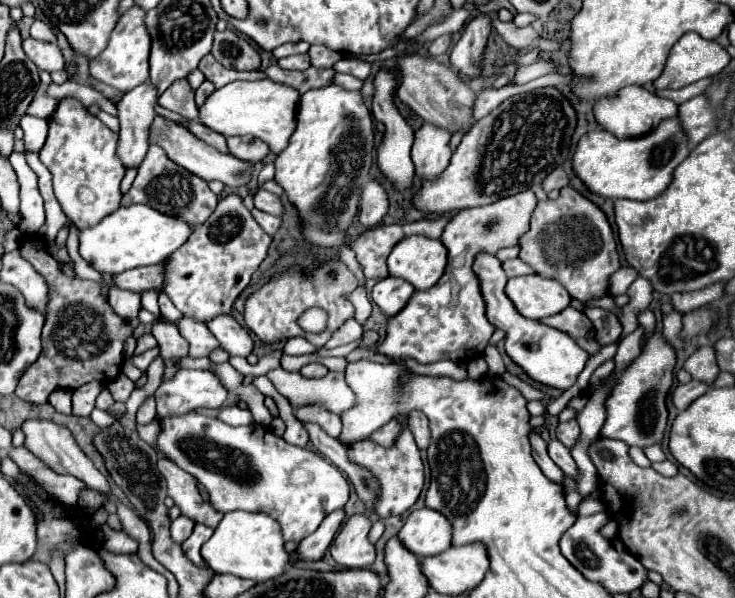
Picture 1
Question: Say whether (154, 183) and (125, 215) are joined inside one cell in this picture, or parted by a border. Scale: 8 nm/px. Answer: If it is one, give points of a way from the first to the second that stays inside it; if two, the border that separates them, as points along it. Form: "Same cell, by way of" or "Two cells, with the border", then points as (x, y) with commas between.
Two cells, with the border (121, 205), (145, 204), (166, 216), (186, 221), (186, 224), (193, 227)

